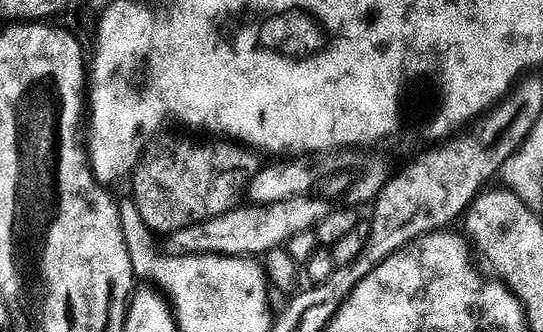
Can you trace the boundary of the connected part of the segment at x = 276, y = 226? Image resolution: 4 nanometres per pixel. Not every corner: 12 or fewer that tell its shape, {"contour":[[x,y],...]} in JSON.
{"contour":[[294,197],[180,230],[181,253],[262,256],[330,207]]}

